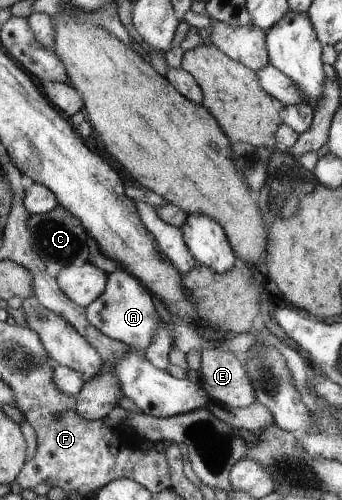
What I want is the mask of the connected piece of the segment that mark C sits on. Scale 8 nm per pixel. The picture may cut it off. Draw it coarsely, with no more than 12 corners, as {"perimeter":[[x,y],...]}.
{"perimeter":[[58,205],[30,215],[34,250],[56,278],[88,261],[87,230]]}

